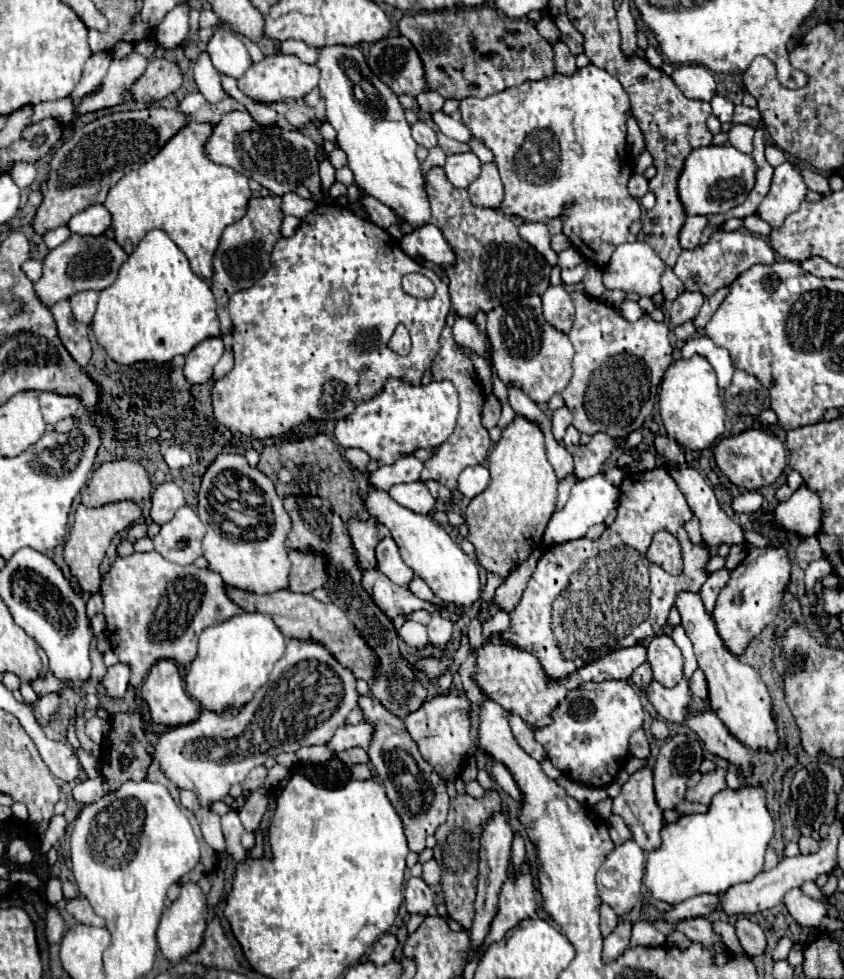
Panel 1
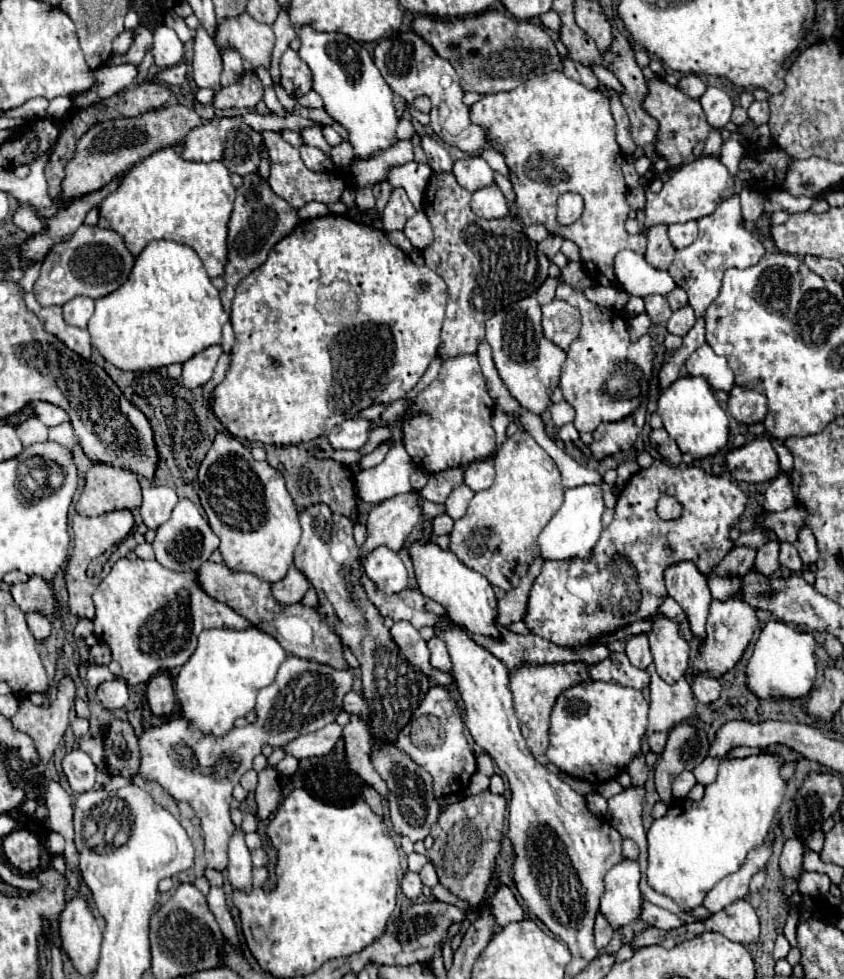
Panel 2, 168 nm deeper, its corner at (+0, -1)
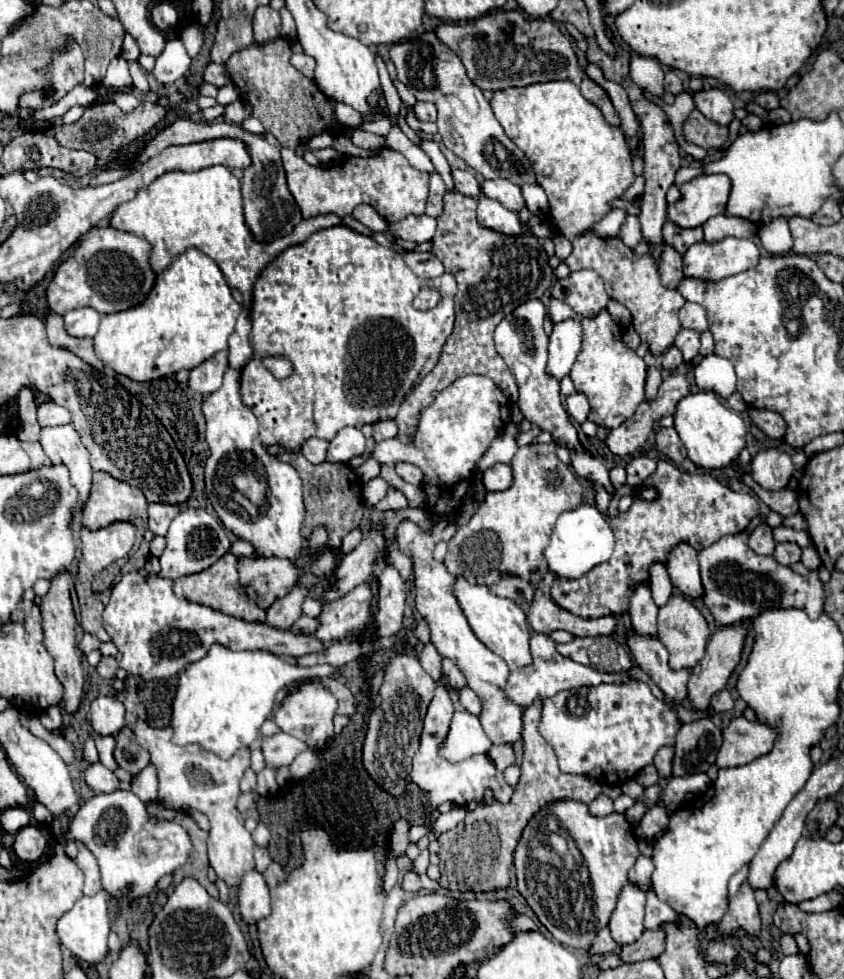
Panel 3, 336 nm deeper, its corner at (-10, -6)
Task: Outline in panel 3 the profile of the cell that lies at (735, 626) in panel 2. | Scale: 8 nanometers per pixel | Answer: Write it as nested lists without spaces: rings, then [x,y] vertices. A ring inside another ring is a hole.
[[[723,626],[719,632],[715,632],[707,644],[707,652],[703,660],[691,670],[691,678],[687,684],[687,698],[691,702],[693,710],[707,710],[711,702],[711,694],[719,692],[725,688],[727,678],[731,676],[733,668],[737,666],[745,642],[745,628],[743,626]]]

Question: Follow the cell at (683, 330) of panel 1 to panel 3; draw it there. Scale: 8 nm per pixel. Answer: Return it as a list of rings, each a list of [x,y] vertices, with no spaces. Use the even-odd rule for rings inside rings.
[[[671,346],[671,348],[665,352],[665,356],[663,356],[663,368],[665,368],[665,370],[677,370],[681,364],[683,364],[681,352],[679,352],[675,346]]]

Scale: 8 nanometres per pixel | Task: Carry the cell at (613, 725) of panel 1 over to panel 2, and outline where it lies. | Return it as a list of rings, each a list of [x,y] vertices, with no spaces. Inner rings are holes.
[[[585,681],[563,691],[551,713],[547,759],[559,771],[599,787],[615,779],[639,753],[649,703],[641,691],[603,681]]]

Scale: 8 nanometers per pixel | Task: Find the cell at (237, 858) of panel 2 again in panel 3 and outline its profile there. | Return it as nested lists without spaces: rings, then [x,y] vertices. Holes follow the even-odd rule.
[[[251,870],[243,876],[241,886],[239,886],[239,908],[241,908],[241,918],[253,926],[261,918],[271,914],[271,898],[269,898],[269,888],[257,870]]]

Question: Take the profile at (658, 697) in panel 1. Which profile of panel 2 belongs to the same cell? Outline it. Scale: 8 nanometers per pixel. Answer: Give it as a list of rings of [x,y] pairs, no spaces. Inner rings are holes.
[[[613,653],[613,657],[607,657],[605,661],[599,661],[597,665],[593,665],[591,667],[591,679],[627,685],[627,687],[633,687],[639,691],[643,691],[651,685],[647,671],[633,667],[625,653]]]

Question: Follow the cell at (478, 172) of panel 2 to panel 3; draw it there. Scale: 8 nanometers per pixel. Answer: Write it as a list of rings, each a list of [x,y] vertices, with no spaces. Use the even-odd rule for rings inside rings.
[[[503,178],[483,180],[483,182],[481,182],[481,188],[483,188],[483,194],[485,194],[487,198],[501,202],[507,210],[513,210],[515,214],[519,214],[519,212],[525,208],[525,200],[523,200],[521,188],[515,186],[515,184],[509,182],[509,180],[503,180]]]

